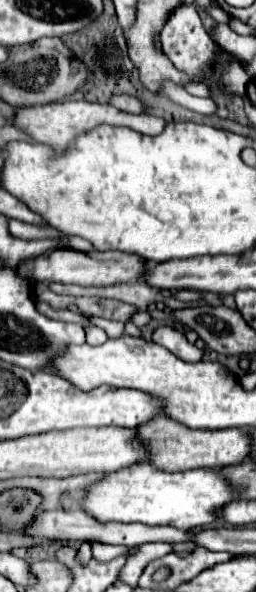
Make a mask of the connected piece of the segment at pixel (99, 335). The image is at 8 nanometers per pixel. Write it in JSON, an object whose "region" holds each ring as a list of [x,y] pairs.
{"region":[[[94,325],[86,329],[86,343],[88,345],[100,345],[100,343],[106,343],[106,341],[108,341],[108,337],[106,337],[104,329],[94,327]]]}

